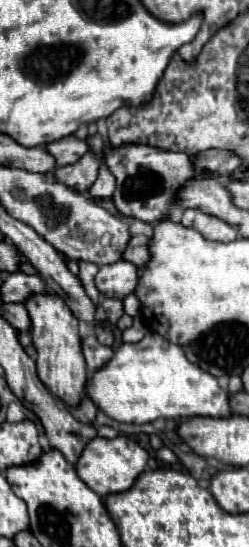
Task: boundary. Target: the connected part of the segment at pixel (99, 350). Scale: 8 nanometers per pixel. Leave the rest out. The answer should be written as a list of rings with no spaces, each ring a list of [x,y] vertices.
[[[89,337],[89,339],[83,339],[83,355],[87,359],[87,371],[95,373],[111,361],[113,349],[101,345],[95,337]]]

